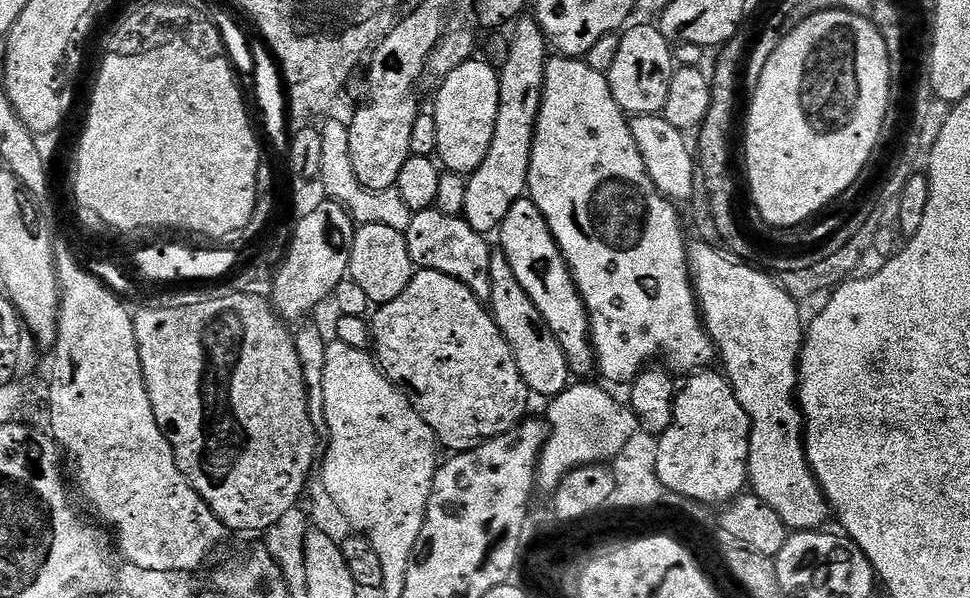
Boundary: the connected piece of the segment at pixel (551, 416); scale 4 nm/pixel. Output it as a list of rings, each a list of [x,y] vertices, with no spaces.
[[[592,382],[573,383],[564,392],[559,392],[557,396],[551,397],[546,415],[546,435],[542,440],[540,458],[536,462],[536,482],[539,491],[545,494],[555,492],[556,487],[562,482],[566,474],[570,474],[576,468],[581,468],[587,464],[604,464],[617,456],[626,442],[638,431],[636,415],[632,413],[631,407],[619,404],[610,393],[607,387],[599,388]]]

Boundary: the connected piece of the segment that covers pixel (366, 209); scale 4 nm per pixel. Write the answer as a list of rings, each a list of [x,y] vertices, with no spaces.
[[[325,119],[320,128],[322,134],[322,170],[318,177],[319,183],[324,183],[324,188],[329,197],[337,200],[348,211],[357,225],[390,226],[394,230],[404,233],[412,221],[412,211],[406,202],[402,202],[402,194],[395,188],[387,188],[379,192],[370,190],[358,182],[358,174],[354,174],[354,166],[350,162],[350,138],[348,137],[347,123],[342,119]]]

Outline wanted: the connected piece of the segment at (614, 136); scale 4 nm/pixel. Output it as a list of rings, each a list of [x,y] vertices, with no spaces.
[[[553,55],[544,68],[544,85],[542,86],[542,106],[538,110],[538,122],[534,130],[534,146],[530,154],[530,170],[528,171],[527,195],[542,210],[542,218],[550,226],[558,246],[562,250],[570,274],[574,278],[580,297],[588,311],[592,349],[596,351],[596,363],[599,375],[609,380],[607,383],[631,385],[632,381],[661,356],[663,363],[673,373],[691,374],[707,369],[711,360],[717,359],[718,353],[708,332],[704,329],[704,321],[700,314],[700,305],[696,303],[696,292],[692,288],[692,278],[688,271],[688,244],[684,240],[684,232],[680,229],[680,216],[676,213],[677,205],[667,200],[650,182],[650,174],[646,170],[646,162],[642,162],[642,154],[638,154],[638,146],[634,142],[634,134],[629,117],[614,102],[614,94],[608,85],[608,77],[598,70],[592,69],[584,58],[575,56]]]

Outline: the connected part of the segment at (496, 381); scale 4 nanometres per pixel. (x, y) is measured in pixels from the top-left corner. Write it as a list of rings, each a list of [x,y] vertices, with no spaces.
[[[438,270],[413,271],[410,286],[394,302],[375,309],[370,327],[376,363],[389,382],[405,392],[414,410],[422,414],[441,449],[449,448],[452,454],[468,452],[498,434],[506,434],[529,415],[530,393],[502,330],[498,330],[485,301],[479,300],[458,278]]]

